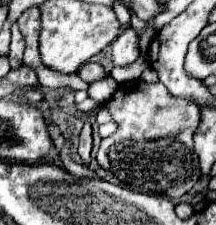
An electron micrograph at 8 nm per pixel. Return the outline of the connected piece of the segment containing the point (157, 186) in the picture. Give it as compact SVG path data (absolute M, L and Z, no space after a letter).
M132 80L120 84L102 106L110 108L118 128L112 136L102 140L98 164L120 184L168 198L180 198L196 184L200 178L198 156L192 146L192 134L200 124L200 108L196 104L174 98L162 82L148 84L144 80Z

